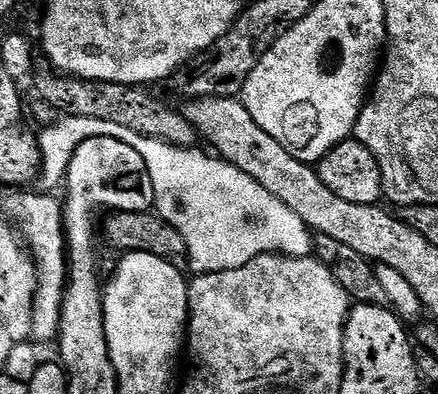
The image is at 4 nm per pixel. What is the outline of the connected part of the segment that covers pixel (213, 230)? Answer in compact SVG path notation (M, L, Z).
M66 117L59 118L60 123L56 127L52 127L39 134L40 143L40 175L38 185L41 190L52 191L55 185L63 186L65 184L68 168L70 167L70 159L78 151L78 147L82 147L82 143L86 143L86 139L94 139L95 137L109 137L110 139L118 139L122 143L126 143L130 147L134 147L134 151L138 151L138 155L142 155L142 159L146 163L146 171L150 171L150 179L154 183L154 195L156 203L155 212L166 219L166 223L170 223L178 231L178 235L182 235L182 239L186 239L186 247L188 248L188 260L190 269L193 274L201 273L217 273L223 269L237 269L246 263L250 263L255 257L261 257L264 253L278 253L290 257L307 257L314 249L314 234L306 223L302 223L302 219L298 219L298 215L294 215L294 211L290 211L290 207L286 207L286 203L282 203L278 199L274 199L274 195L270 195L270 191L266 191L266 187L262 187L254 179L250 179L250 175L246 175L242 171L238 171L238 167L228 164L227 161L219 156L211 155L207 157L204 153L199 153L199 148L180 149L176 145L168 145L164 141L158 139L150 139L146 135L138 135L138 131L126 131L126 127L118 127L118 123L102 123L102 119L86 119L85 117Z

